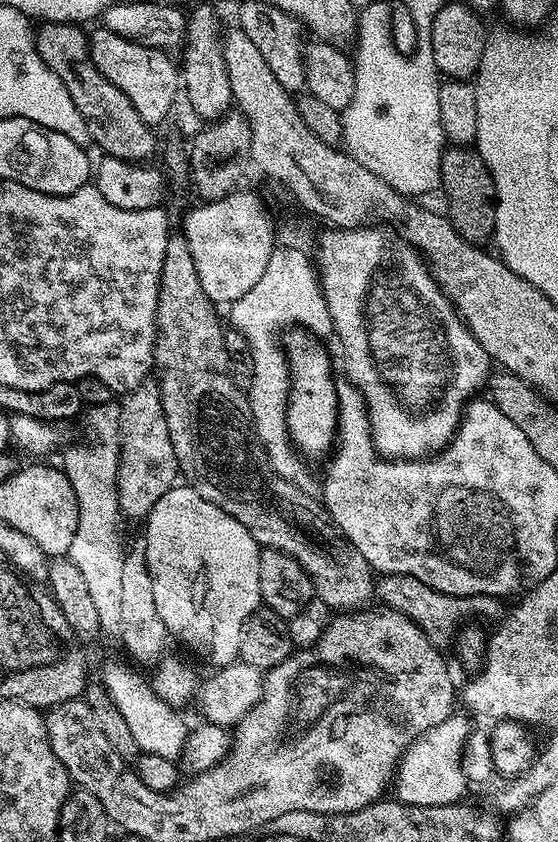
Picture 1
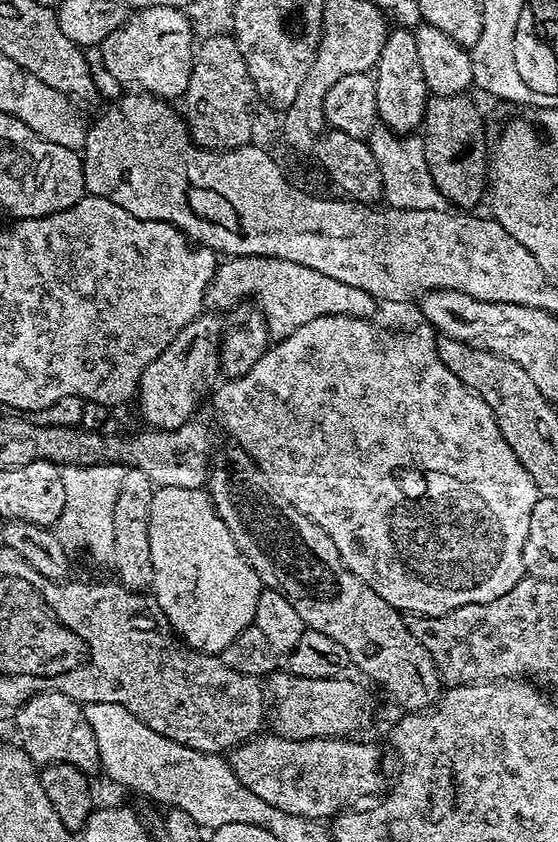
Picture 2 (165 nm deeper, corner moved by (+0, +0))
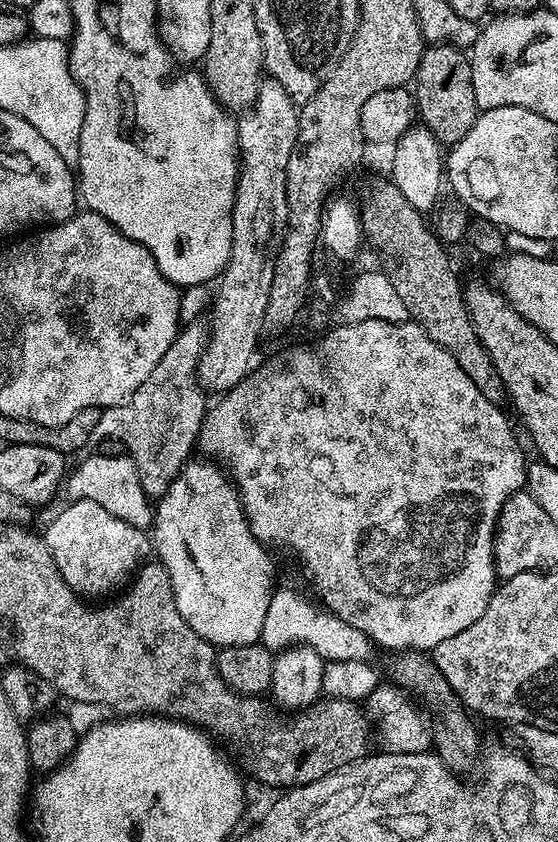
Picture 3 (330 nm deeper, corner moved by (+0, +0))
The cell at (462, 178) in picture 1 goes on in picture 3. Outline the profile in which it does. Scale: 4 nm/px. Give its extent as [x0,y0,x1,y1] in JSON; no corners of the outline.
[414,44,478,146]

